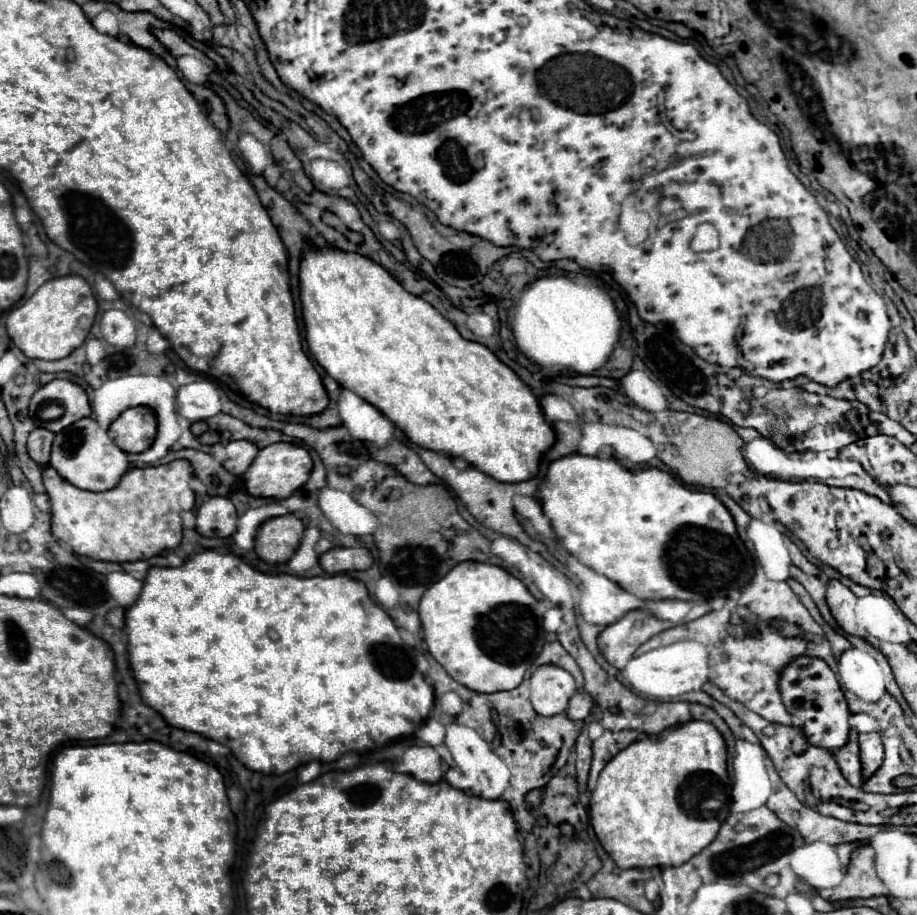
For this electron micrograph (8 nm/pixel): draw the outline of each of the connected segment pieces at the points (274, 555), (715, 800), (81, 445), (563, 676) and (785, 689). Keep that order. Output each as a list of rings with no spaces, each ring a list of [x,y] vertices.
[[[295,515],[273,517],[259,529],[255,537],[255,553],[267,563],[285,563],[299,547],[303,531],[305,525]]]
[[[687,721],[631,743],[599,773],[589,815],[603,849],[621,869],[683,865],[703,851],[729,815],[727,747],[707,721]]]
[[[91,417],[79,419],[55,435],[49,463],[63,479],[85,491],[109,491],[129,471],[127,453],[115,447],[115,441]]]
[[[541,665],[531,675],[531,703],[539,715],[551,717],[565,713],[571,695],[575,695],[575,679],[571,673],[555,665]]]
[[[819,657],[793,659],[779,677],[779,693],[789,713],[803,719],[803,731],[811,745],[835,751],[847,743],[849,737],[849,707],[837,683],[835,673]]]

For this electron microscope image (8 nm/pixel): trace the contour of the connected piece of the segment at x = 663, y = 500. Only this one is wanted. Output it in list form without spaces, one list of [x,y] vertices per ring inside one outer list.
[[[567,455],[549,465],[539,489],[539,503],[559,543],[571,555],[639,599],[707,601],[727,597],[729,591],[745,587],[753,575],[753,559],[739,539],[733,517],[725,505],[711,493],[683,487],[667,471],[655,467],[631,471],[617,459]]]

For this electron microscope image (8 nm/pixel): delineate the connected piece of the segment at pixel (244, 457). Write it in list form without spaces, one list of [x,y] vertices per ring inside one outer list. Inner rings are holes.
[[[245,439],[229,441],[225,449],[227,449],[227,459],[223,461],[223,465],[233,475],[243,475],[247,471],[247,467],[253,463],[255,455],[259,453],[259,447]]]

